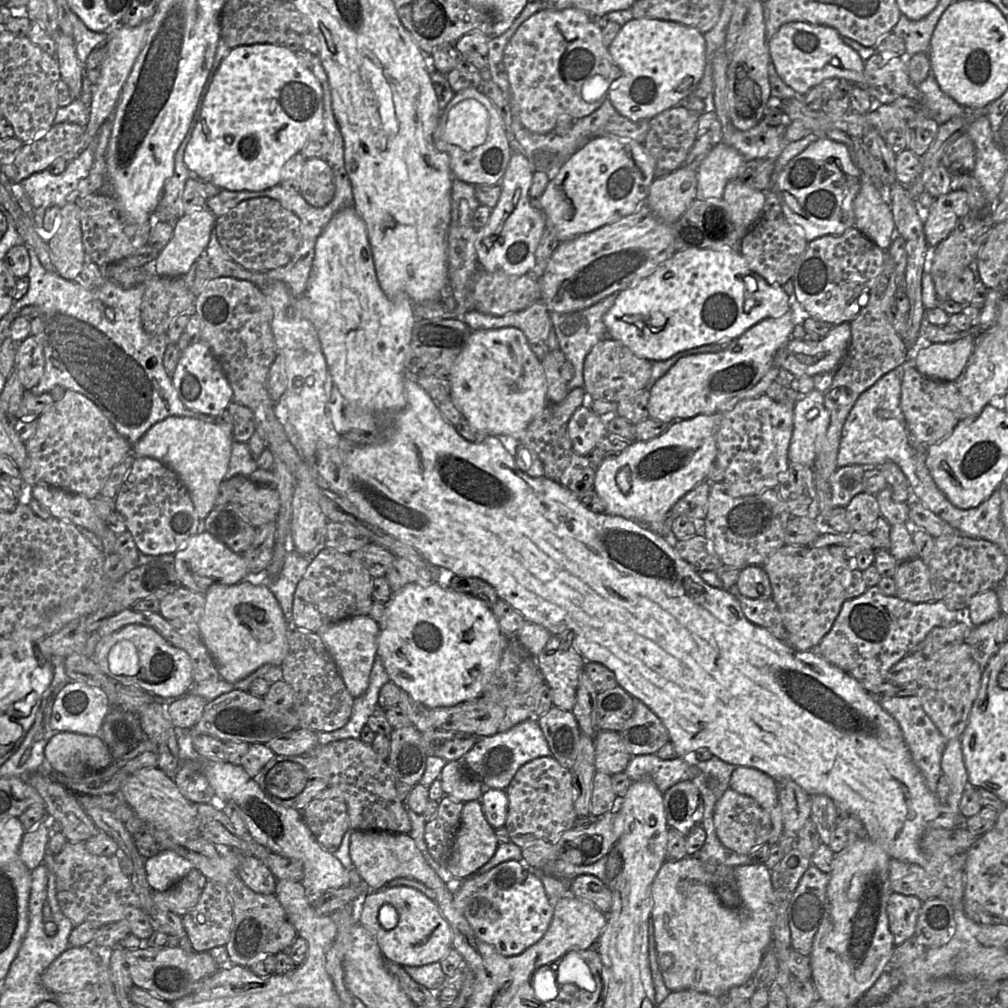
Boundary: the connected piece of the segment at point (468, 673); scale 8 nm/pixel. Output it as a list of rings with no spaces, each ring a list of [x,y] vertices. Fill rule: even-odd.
[[[436,582],[427,587],[410,584],[393,594],[379,627],[376,654],[390,680],[428,709],[450,707],[481,696],[506,646],[496,617],[482,600],[443,588]]]

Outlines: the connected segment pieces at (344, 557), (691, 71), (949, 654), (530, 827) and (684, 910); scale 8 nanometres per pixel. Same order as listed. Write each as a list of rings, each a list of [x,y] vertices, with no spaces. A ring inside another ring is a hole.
[[[324,548],[312,560],[298,583],[293,599],[293,627],[318,633],[323,627],[354,616],[369,615],[373,578],[347,553]]]
[[[632,18],[620,28],[608,51],[621,70],[621,78],[610,89],[608,99],[619,114],[631,121],[650,120],[659,113],[680,105],[680,101],[699,84],[706,65],[703,34],[692,26],[667,20]]]
[[[951,643],[927,657],[916,679],[916,696],[922,708],[946,741],[960,738],[978,695],[983,670],[973,659],[971,647],[965,643]]]
[[[538,757],[521,766],[505,790],[508,812],[504,827],[509,833],[510,842],[518,847],[522,848],[535,839],[555,843],[563,832],[574,827],[577,814],[572,774],[554,757]]]
[[[686,856],[682,860],[678,861],[666,861],[652,884],[652,898],[653,898],[653,909],[652,909],[652,922],[654,926],[654,939],[656,943],[657,950],[657,960],[661,974],[666,987],[671,991],[681,991],[681,990],[695,990],[698,992],[703,992],[714,997],[724,998],[727,997],[728,991],[734,987],[741,985],[755,974],[758,969],[766,951],[772,948],[773,942],[773,926],[776,919],[776,912],[774,907],[774,895],[771,883],[771,870],[767,868],[764,863],[760,864],[746,864],[737,867],[731,867],[733,870],[733,879],[736,884],[736,888],[741,900],[740,906],[738,908],[728,908],[719,899],[718,894],[715,890],[715,875],[710,874],[705,867],[705,863],[701,860]],[[663,954],[670,955],[672,959],[671,967],[668,969],[662,969],[660,965],[659,958]]]

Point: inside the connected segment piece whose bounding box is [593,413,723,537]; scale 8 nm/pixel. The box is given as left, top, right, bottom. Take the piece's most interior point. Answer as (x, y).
(643, 482)

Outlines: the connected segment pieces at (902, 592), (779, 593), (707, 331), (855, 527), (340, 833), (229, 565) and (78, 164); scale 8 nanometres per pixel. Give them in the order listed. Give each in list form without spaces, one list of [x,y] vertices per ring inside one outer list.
[[[920,557],[899,563],[892,578],[898,598],[912,603],[935,601],[927,563]]]
[[[800,545],[782,546],[772,553],[763,564],[762,567],[771,583],[772,599],[776,603],[788,631],[788,644],[791,647],[798,651],[815,650],[822,638],[830,631],[846,600],[852,565],[853,560],[834,555],[827,548]]]
[[[689,248],[677,250],[654,272],[620,291],[603,323],[608,337],[620,341],[640,358],[659,362],[692,348],[732,342],[760,321],[769,317],[781,318],[789,309],[790,298],[782,286],[769,284],[750,270],[740,252]]]
[[[862,491],[851,499],[845,509],[852,531],[871,534],[880,517],[876,495]]]
[[[328,786],[302,810],[302,817],[317,842],[334,853],[350,828],[347,805],[342,791]]]
[[[201,522],[201,530],[174,553],[174,566],[181,586],[202,594],[213,584],[235,585],[244,581],[248,574],[248,567],[242,554],[233,552],[205,531],[203,522]]]
[[[98,134],[83,152],[67,163],[65,171],[61,174],[53,175],[48,170],[43,170],[30,175],[20,184],[21,189],[29,197],[33,207],[33,222],[35,225],[35,231],[46,243],[48,243],[53,236],[53,234],[49,234],[49,232],[43,228],[43,218],[46,210],[52,206],[58,206],[61,208],[66,204],[70,197],[74,196],[75,190],[77,189],[80,181],[90,174],[97,143]]]

